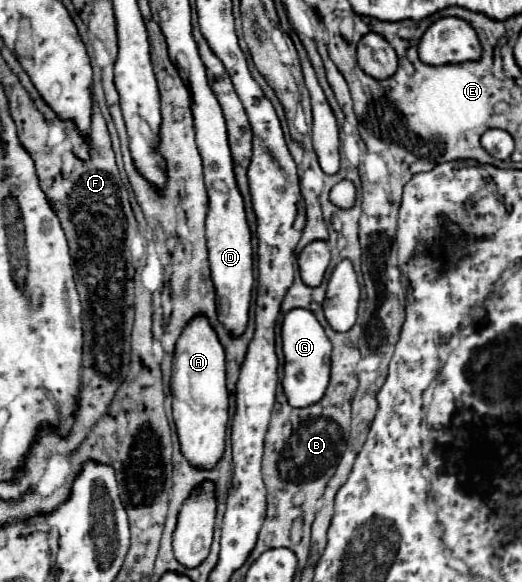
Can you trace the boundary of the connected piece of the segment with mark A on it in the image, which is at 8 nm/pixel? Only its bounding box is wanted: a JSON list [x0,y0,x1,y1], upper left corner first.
[172,317,228,469]

